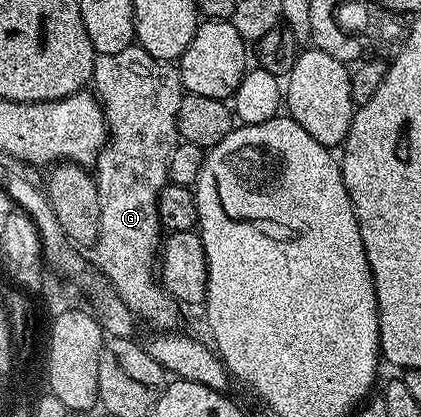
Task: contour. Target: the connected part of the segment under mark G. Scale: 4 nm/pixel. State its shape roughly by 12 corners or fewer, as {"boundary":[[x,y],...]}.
{"boundary":[[94,59],[106,117],[93,265],[128,308],[160,294],[158,193],[180,141],[174,62]]}

